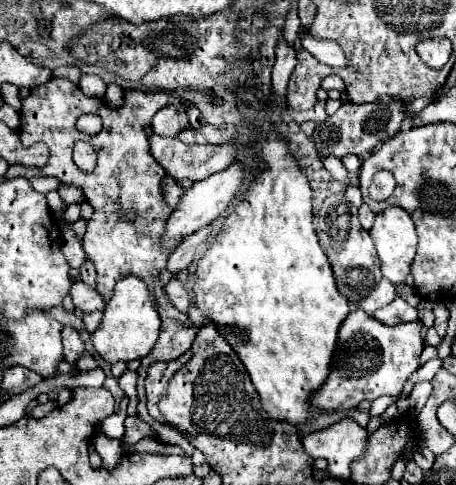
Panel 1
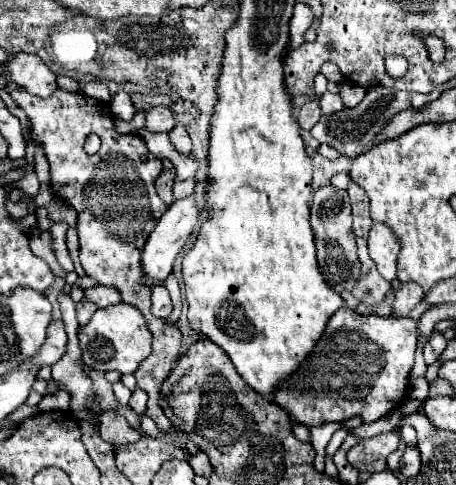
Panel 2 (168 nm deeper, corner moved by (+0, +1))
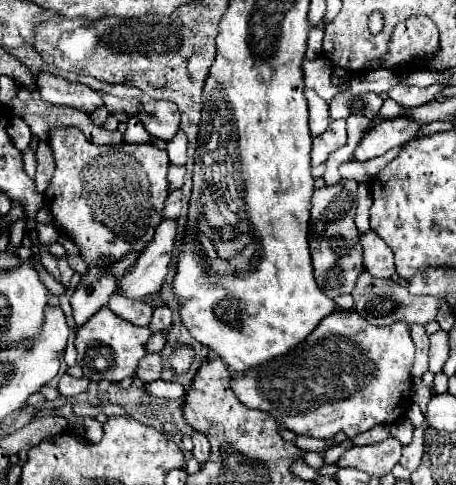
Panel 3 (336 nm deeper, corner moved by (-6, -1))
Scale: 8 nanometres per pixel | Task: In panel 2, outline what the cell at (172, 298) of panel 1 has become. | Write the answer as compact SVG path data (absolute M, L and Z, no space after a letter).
M156 285L152 287L152 313L156 317L168 317L172 313L172 301L166 287Z

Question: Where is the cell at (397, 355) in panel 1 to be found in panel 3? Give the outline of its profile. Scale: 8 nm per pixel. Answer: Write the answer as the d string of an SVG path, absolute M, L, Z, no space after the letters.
M338 309L322 319L320 325L296 349L264 365L248 369L246 373L232 373L230 387L246 407L270 413L280 425L296 435L332 439L338 431L344 431L352 439L374 425L392 425L398 421L398 415L404 413L410 401L412 361L414 341L406 323L374 327L356 311Z

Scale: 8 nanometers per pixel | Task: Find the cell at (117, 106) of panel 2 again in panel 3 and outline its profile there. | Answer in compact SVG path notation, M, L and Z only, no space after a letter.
M130 117L128 121L128 129L124 133L124 141L126 143L148 143L150 135L146 133L146 129L142 129L142 123L138 121L138 117Z

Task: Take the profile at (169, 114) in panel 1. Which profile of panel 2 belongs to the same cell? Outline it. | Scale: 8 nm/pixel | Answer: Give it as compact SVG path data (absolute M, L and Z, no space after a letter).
M152 107L146 113L146 129L148 131L172 131L172 127L176 125L174 121L174 113L168 107Z

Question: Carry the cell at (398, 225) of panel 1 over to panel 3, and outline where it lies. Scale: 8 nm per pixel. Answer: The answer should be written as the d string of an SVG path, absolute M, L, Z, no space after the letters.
M372 229L360 235L360 243L364 249L364 271L372 277L392 277L394 275L394 253L392 249L374 233Z

